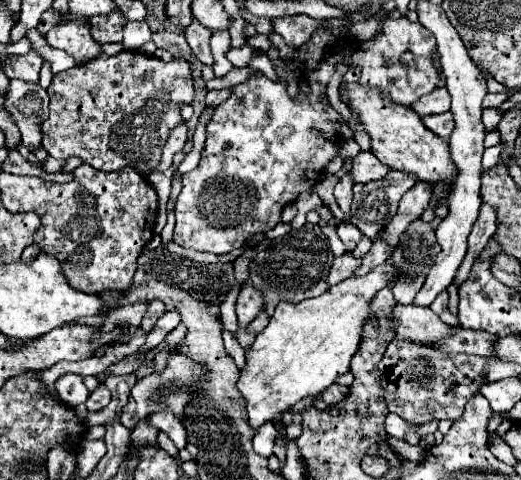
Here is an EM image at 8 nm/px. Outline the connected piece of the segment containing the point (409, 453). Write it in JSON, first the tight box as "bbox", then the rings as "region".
{"bbox":[387,435,423,460],"region":[[[388,435],[387,441],[393,449],[397,452],[397,456],[401,456],[401,460],[423,460],[423,450],[421,446],[411,446],[399,438]]]}

